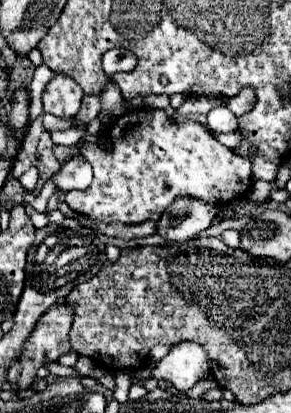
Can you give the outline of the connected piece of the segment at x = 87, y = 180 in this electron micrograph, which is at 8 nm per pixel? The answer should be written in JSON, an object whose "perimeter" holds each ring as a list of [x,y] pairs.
{"perimeter":[[[73,157],[61,167],[59,173],[51,177],[51,181],[59,193],[71,189],[87,189],[91,185],[91,165],[81,157]]]}

